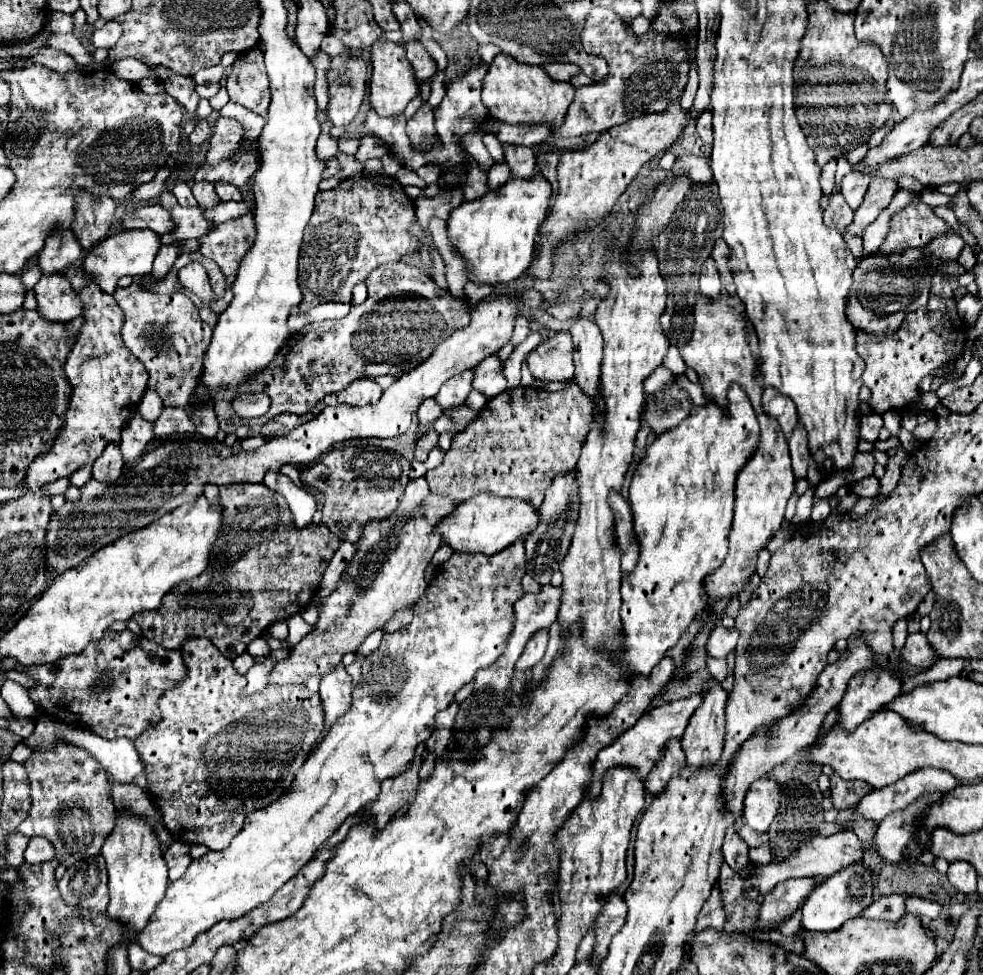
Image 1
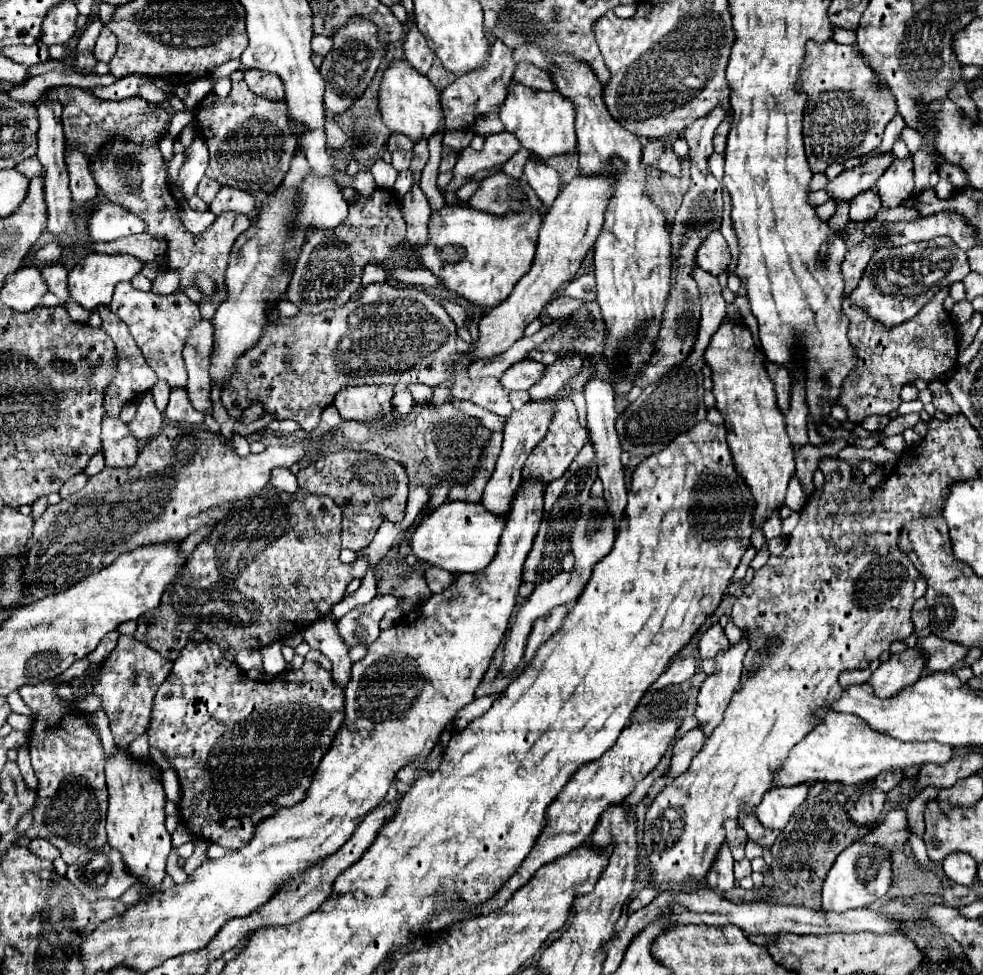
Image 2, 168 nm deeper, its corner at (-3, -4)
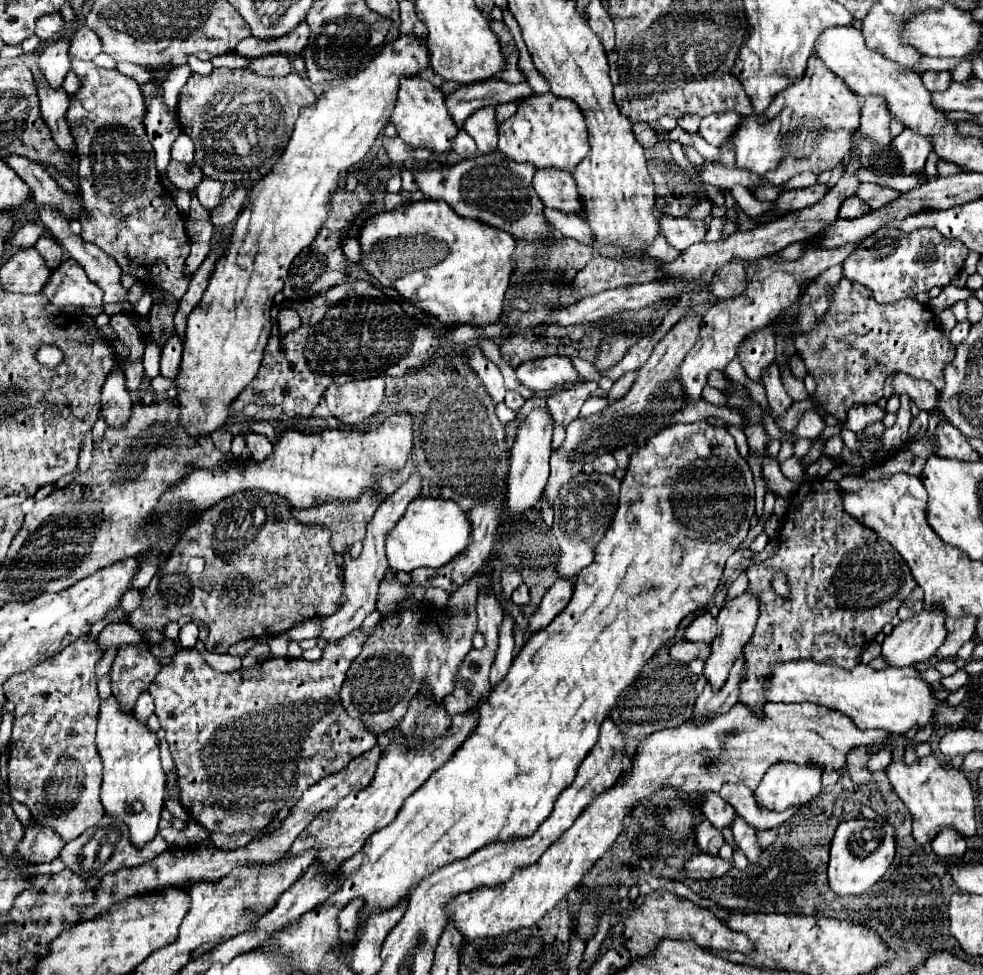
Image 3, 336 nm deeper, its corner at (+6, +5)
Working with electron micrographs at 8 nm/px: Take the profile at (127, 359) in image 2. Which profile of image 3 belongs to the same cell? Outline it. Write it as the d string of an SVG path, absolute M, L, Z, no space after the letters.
M111 315L109 327L115 333L115 341L119 341L125 349L127 349L127 359L125 361L141 361L143 359L143 349L145 343L141 341L135 325L131 323L131 319L127 315Z

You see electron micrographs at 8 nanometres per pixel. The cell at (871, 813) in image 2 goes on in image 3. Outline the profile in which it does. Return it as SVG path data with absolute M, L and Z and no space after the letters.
M867 747L861 749L853 749L847 755L847 771L851 775L851 781L855 781L855 785L869 785L871 783L871 771L867 769Z

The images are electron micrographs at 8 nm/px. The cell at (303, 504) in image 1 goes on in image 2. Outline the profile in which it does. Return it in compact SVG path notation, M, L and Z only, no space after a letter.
M276 468L276 470L272 470L270 484L274 488L278 488L278 490L284 490L284 492L298 492L296 476L288 468Z

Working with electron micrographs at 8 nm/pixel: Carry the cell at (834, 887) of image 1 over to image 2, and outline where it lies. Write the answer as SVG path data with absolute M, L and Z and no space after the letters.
M854 842L838 854L832 870L828 872L822 888L822 910L824 912L846 912L850 908L864 908L886 896L892 884L892 860L890 852L876 844Z

